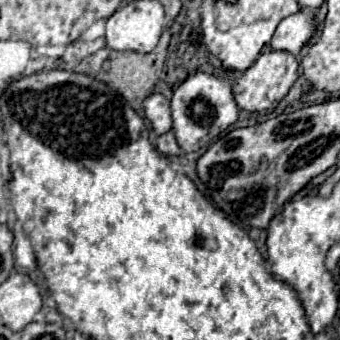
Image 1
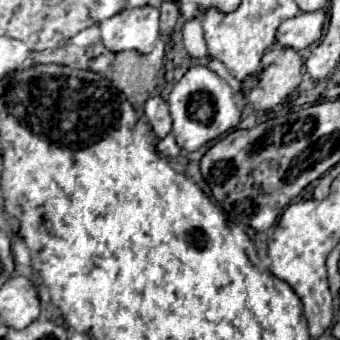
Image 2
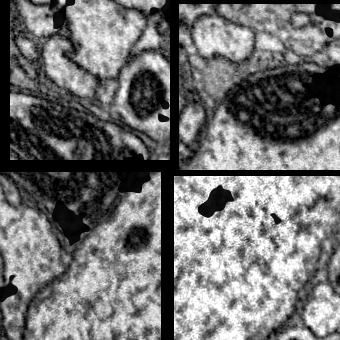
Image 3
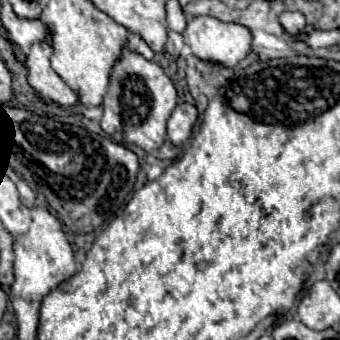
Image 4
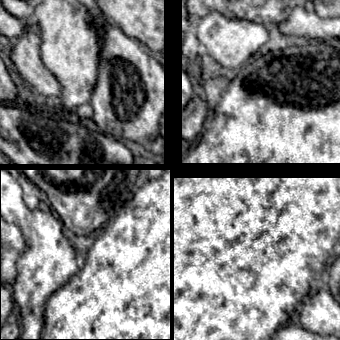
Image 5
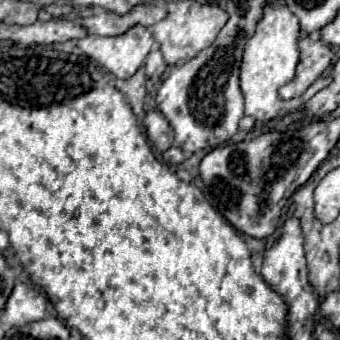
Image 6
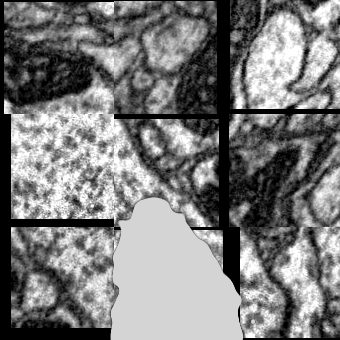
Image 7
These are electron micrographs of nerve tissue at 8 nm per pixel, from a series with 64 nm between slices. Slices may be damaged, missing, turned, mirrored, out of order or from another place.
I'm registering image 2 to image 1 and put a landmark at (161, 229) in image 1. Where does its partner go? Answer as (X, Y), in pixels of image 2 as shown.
(161, 229)

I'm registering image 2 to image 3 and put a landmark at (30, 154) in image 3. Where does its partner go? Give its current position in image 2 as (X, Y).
(319, 165)

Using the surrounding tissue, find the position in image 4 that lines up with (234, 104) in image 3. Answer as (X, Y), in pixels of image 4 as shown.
(225, 100)

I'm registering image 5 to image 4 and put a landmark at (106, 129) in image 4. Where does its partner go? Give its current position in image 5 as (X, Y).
(100, 122)

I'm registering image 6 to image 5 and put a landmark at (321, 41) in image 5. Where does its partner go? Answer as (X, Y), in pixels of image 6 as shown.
(29, 48)

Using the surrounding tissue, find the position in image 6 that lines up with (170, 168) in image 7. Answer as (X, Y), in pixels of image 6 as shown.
(178, 163)

